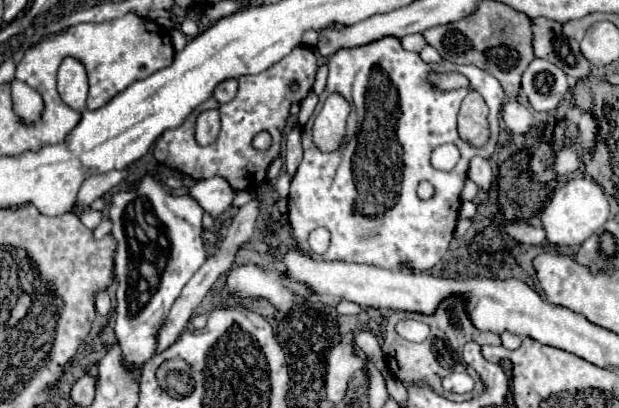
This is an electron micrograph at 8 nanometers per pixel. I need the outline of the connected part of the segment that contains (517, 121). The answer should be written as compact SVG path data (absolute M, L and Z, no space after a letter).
M507 101L505 107L503 107L503 119L505 119L505 125L513 131L513 133L519 133L519 135L527 135L531 131L531 119L533 119L533 113L523 107L521 103L517 101Z

